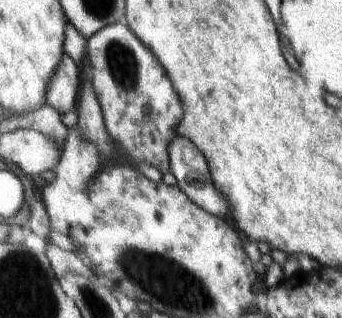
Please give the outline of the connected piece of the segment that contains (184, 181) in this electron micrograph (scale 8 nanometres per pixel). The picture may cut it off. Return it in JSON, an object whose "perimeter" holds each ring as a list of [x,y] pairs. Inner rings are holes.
{"perimeter":[[[178,134],[168,144],[167,150],[177,186],[203,210],[230,220],[227,198],[215,188],[201,151],[188,138]]]}

